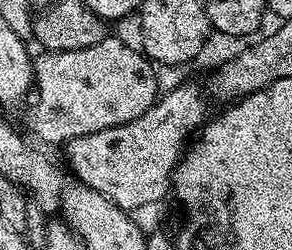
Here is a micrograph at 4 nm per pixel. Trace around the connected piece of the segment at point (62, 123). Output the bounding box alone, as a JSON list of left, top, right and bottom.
[27,36,160,144]

